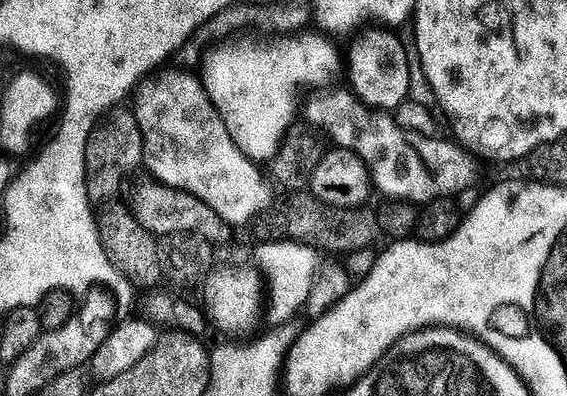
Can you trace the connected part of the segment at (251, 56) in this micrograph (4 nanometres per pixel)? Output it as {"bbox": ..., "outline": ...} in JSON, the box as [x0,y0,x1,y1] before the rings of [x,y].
{"bbox":[201,31,341,163],"outline":[[[302,31],[294,36],[239,35],[216,44],[202,58],[201,85],[207,88],[205,97],[211,101],[217,117],[223,120],[232,143],[240,149],[239,153],[252,163],[274,162],[285,138],[292,132],[295,112],[298,109],[300,112],[299,88],[308,85],[311,89],[319,89],[315,91],[326,90],[326,85],[338,75],[339,69],[341,73],[341,53],[335,50],[335,45],[331,42],[334,40],[328,39],[319,31],[309,32]]]}

